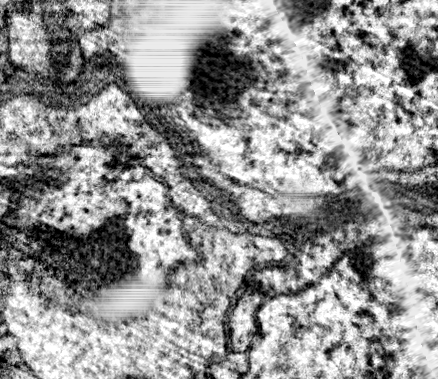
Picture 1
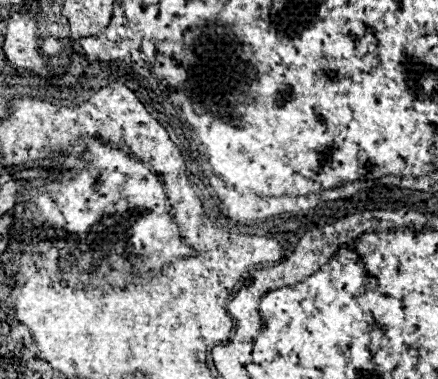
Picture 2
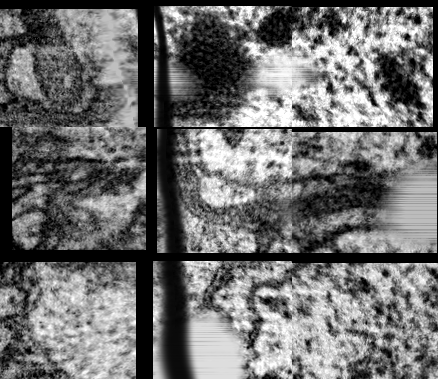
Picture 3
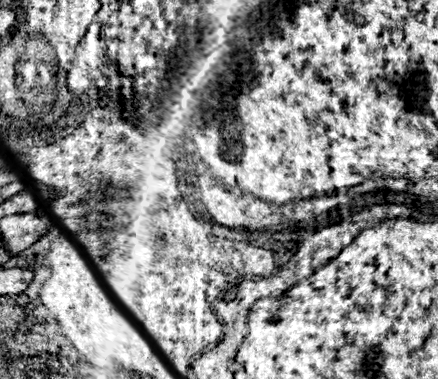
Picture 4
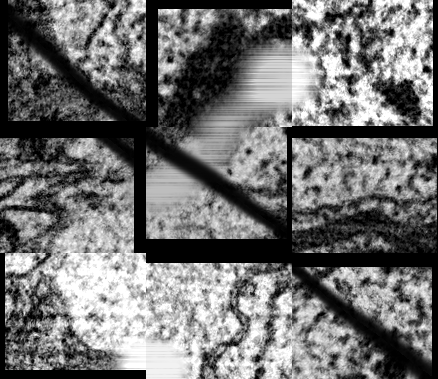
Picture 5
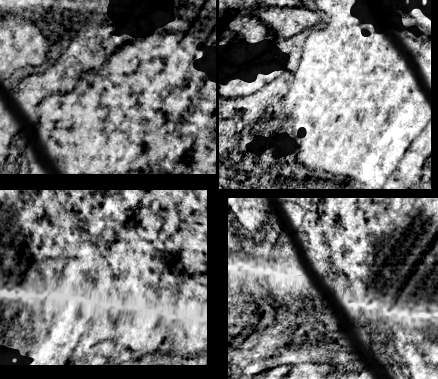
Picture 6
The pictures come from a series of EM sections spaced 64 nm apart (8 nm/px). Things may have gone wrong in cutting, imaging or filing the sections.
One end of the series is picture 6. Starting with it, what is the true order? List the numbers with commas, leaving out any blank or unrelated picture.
6, 5, 4, 3, 2, 1

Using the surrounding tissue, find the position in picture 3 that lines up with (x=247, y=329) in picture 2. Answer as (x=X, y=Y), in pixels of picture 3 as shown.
(x=241, y=323)

